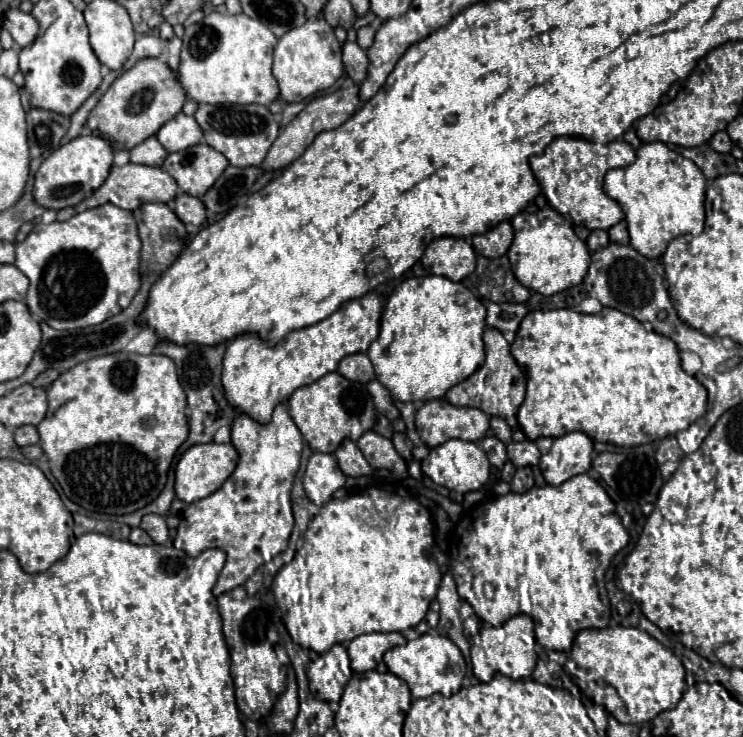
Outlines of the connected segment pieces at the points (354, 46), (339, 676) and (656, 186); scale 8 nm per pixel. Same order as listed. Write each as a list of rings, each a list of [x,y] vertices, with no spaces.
[[[344,43],[342,45],[342,63],[348,73],[348,77],[354,83],[362,83],[366,79],[366,67],[368,67],[368,57],[366,51],[358,47],[358,43]]]
[[[335,644],[316,661],[310,663],[308,667],[310,691],[316,699],[340,701],[352,673],[346,648],[341,644]]]
[[[644,143],[636,151],[636,161],[624,169],[606,173],[604,191],[616,199],[626,215],[630,245],[648,259],[660,259],[666,245],[680,235],[698,235],[704,229],[704,173],[666,143]]]

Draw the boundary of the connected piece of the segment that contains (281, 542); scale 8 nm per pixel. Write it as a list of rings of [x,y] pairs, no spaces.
[[[280,403],[274,409],[272,421],[266,425],[254,421],[246,413],[240,413],[232,423],[232,445],[240,455],[234,473],[216,493],[188,505],[180,517],[178,535],[174,539],[174,547],[192,557],[212,547],[226,551],[226,565],[212,589],[216,597],[244,585],[244,581],[262,563],[270,561],[288,547],[288,537],[294,527],[290,489],[300,467],[302,435],[288,415],[288,407]]]

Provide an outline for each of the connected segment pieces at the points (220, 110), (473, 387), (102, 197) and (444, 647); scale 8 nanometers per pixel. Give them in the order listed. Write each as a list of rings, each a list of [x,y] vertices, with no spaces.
[[[198,105],[198,111],[194,115],[198,125],[204,131],[204,139],[210,147],[220,151],[230,165],[234,167],[254,167],[260,165],[278,137],[278,123],[274,121],[274,115],[264,105]]]
[[[488,327],[484,331],[484,345],[486,345],[486,361],[484,361],[484,365],[478,367],[462,383],[458,383],[452,389],[448,389],[446,399],[452,405],[476,407],[476,409],[482,409],[488,415],[496,415],[496,417],[502,417],[502,419],[512,417],[512,415],[518,413],[518,407],[524,401],[524,393],[526,393],[526,373],[512,359],[510,345],[506,343],[506,339],[502,337],[500,331]]]
[[[126,163],[122,167],[112,167],[108,179],[88,199],[80,201],[74,207],[60,209],[58,211],[58,221],[68,221],[76,213],[98,207],[98,205],[104,205],[104,203],[114,203],[114,205],[118,205],[122,209],[130,209],[130,211],[144,205],[144,203],[168,203],[168,201],[172,201],[176,197],[176,193],[178,193],[178,185],[166,171],[162,171],[158,167],[150,167],[150,165]]]
[[[424,633],[414,641],[408,641],[404,647],[392,647],[384,653],[384,663],[388,665],[388,671],[404,679],[412,691],[414,699],[430,697],[434,693],[440,693],[444,697],[450,697],[462,687],[462,677],[466,673],[466,661],[460,653],[460,649],[442,635]]]

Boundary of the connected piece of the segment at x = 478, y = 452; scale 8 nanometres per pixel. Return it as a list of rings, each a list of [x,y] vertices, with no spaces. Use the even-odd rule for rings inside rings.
[[[450,439],[438,447],[432,447],[428,457],[422,459],[422,471],[436,483],[456,493],[468,493],[480,489],[490,477],[490,461],[480,445],[462,439]]]

